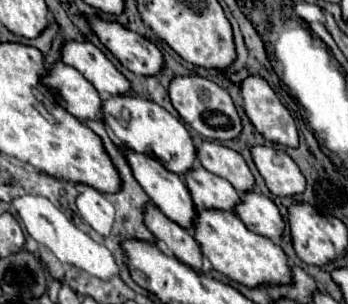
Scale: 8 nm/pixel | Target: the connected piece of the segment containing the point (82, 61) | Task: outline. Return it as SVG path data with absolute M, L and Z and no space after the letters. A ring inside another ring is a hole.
M70 41L64 45L64 63L78 69L102 97L128 95L130 81L114 67L114 63L92 43Z

